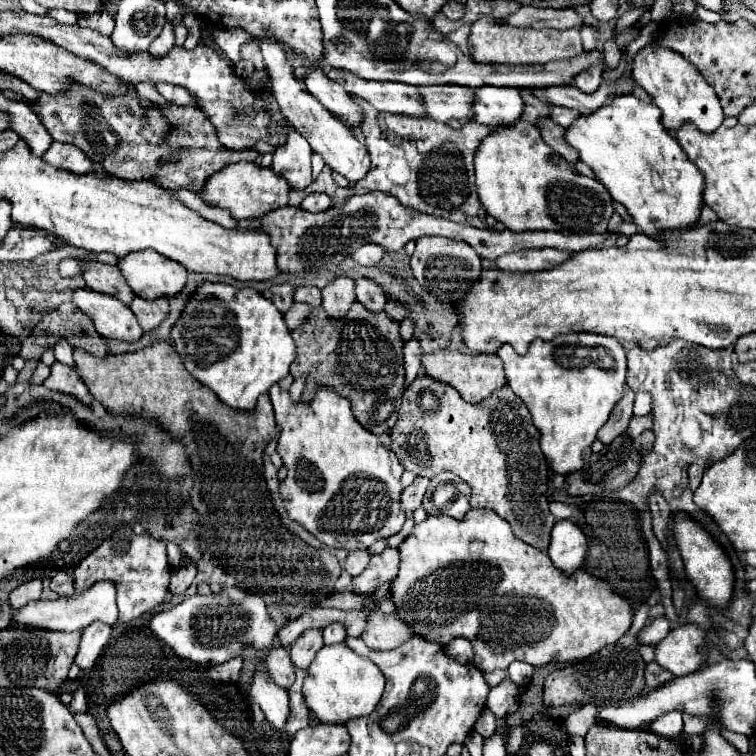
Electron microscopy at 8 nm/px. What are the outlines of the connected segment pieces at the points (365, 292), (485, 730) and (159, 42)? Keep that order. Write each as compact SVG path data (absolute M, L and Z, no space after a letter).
M368 277L356 279L356 297L358 297L358 301L362 305L366 305L366 309L370 309L374 313L382 311L384 303L386 303L384 289L376 281L372 281Z
M484 709L478 717L478 721L474 723L474 731L480 733L482 737L490 737L494 733L494 729L496 729L496 717L490 709Z
M166 21L160 37L150 45L148 51L150 51L150 55L154 55L154 57L162 57L162 55L166 55L172 47L174 47L174 25L172 25L172 21Z

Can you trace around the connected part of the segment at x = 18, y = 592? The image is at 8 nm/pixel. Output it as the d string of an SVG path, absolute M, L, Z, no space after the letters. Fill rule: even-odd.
M32 579L32 581L22 583L20 587L16 587L16 589L10 593L10 603L12 603L14 609L20 609L20 607L24 607L28 601L40 599L40 593L42 593L42 581L40 581L40 579Z

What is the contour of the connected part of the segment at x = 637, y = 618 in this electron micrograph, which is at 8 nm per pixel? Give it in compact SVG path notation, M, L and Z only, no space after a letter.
M644 603L642 607L638 607L638 611L636 611L636 615L634 615L634 623L632 623L628 635L634 637L634 635L646 625L646 621L648 621L648 611L650 611L650 605L648 605L648 603Z

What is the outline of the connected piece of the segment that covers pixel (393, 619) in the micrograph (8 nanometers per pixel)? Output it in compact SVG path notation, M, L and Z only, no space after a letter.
M382 611L370 613L368 627L362 633L362 639L372 649L394 649L406 643L414 633L402 619L396 615L386 615Z

